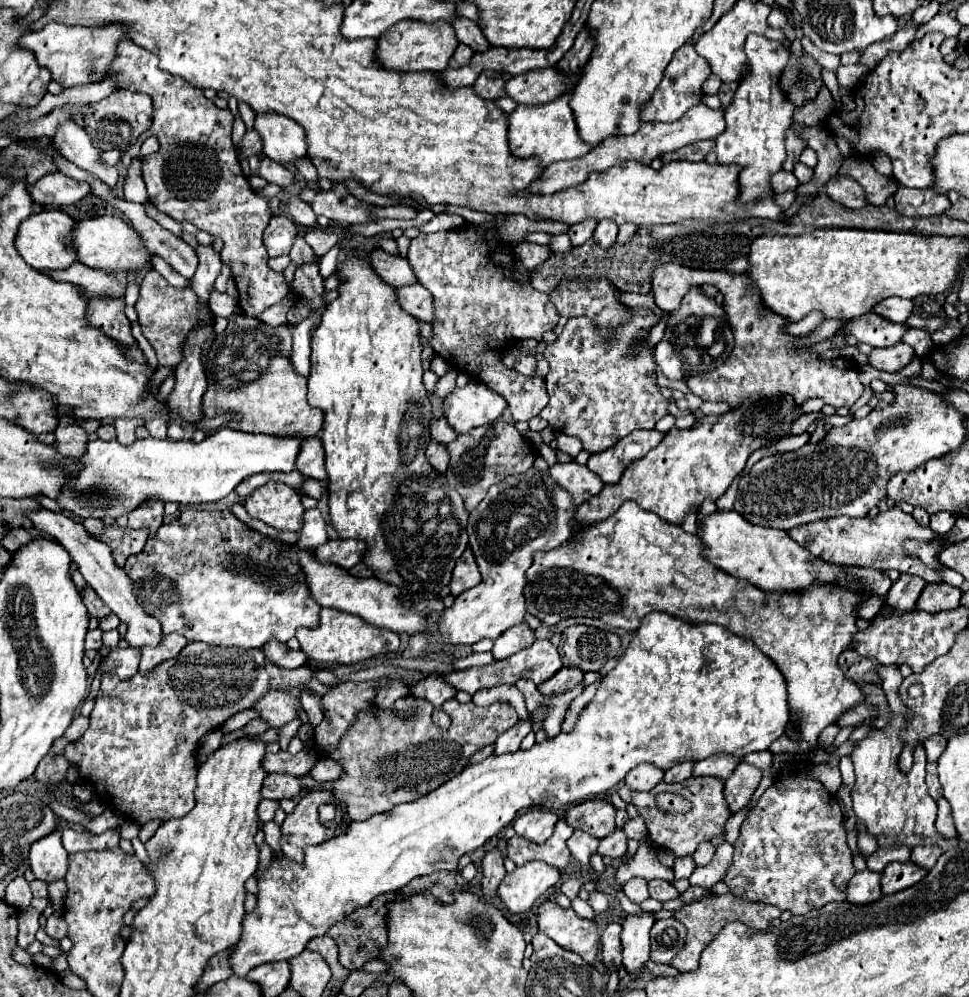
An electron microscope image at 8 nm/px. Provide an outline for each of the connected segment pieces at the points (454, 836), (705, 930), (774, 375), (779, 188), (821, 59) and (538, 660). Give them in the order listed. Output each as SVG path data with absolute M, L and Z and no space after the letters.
M651 613L635 631L617 667L601 681L593 701L581 711L573 733L559 733L555 739L535 743L527 751L499 757L491 755L477 765L469 765L463 773L417 801L403 803L367 821L351 823L347 833L321 845L307 846L303 869L285 857L275 859L263 879L259 879L255 915L245 915L243 920L241 939L231 955L233 973L245 977L257 965L299 955L309 939L327 933L331 925L343 921L355 907L365 907L365 903L371 903L377 895L397 891L415 877L441 869L457 871L461 855L475 851L497 835L521 809L547 805L551 811L563 811L573 803L613 789L641 763L651 763L667 771L673 767L673 761L701 761L721 753L743 759L743 755L753 751L769 749L769 745L785 733L787 725L789 707L785 679L775 663L749 639L737 637L719 625L689 625L669 613Z
M731 893L729 895L709 895L709 897L701 899L701 901L683 905L679 911L675 911L675 919L681 921L687 927L687 941L685 941L685 947L675 955L675 959L671 959L671 965L675 969L679 969L681 973L697 969L697 963L699 963L699 957L701 957L703 949L731 921L743 921L745 925L749 925L753 929L767 929L769 921L779 917L779 915L781 915L781 911L777 907L771 907L767 903L753 903L753 901L735 897Z
M667 263L655 269L653 275L653 297L655 305L665 313L677 311L683 297L691 287L701 287L703 283L711 283L725 295L725 313L729 327L735 335L735 347L729 359L707 373L699 373L687 381L689 389L695 391L703 401L725 401L731 407L741 407L745 401L761 401L761 399L785 399L793 397L795 405L805 403L807 399L819 397L833 407L851 407L863 393L863 383L859 381L859 373L855 369L853 359L821 359L807 345L793 347L791 343L797 339L785 331L789 323L785 317L773 313L765 303L747 273L729 273L729 271L705 271L705 269L689 269L683 265Z
M781 169L777 175L771 177L773 193L785 193L785 191L791 191L791 189L795 189L797 185L799 185L797 177L795 177L793 173L789 173L789 171L783 171L783 169Z
M804 36L801 43L804 51L823 67L835 72L841 66L839 56L819 50L808 37Z
M537 639L531 647L519 651L515 657L507 657L501 661L493 661L489 665L483 667L471 667L465 671L451 671L445 675L439 675L443 681L447 681L449 685L453 685L455 689L467 691L467 693L475 693L477 689L485 689L485 687L497 687L497 685L515 685L519 679L531 679L533 683L543 683L549 677L553 677L559 669L563 667L561 655L557 651L557 647L553 647L553 643L549 639Z

